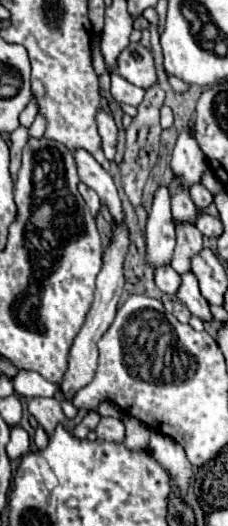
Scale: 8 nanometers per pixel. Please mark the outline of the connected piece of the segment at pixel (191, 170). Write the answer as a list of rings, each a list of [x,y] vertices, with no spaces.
[[[185,126],[179,132],[179,138],[173,148],[171,166],[173,166],[175,174],[181,174],[183,184],[187,188],[193,186],[195,182],[199,182],[203,178],[203,174],[209,170],[209,166],[205,162],[205,152],[201,150],[201,146],[197,146],[197,138],[189,130],[189,126]]]

